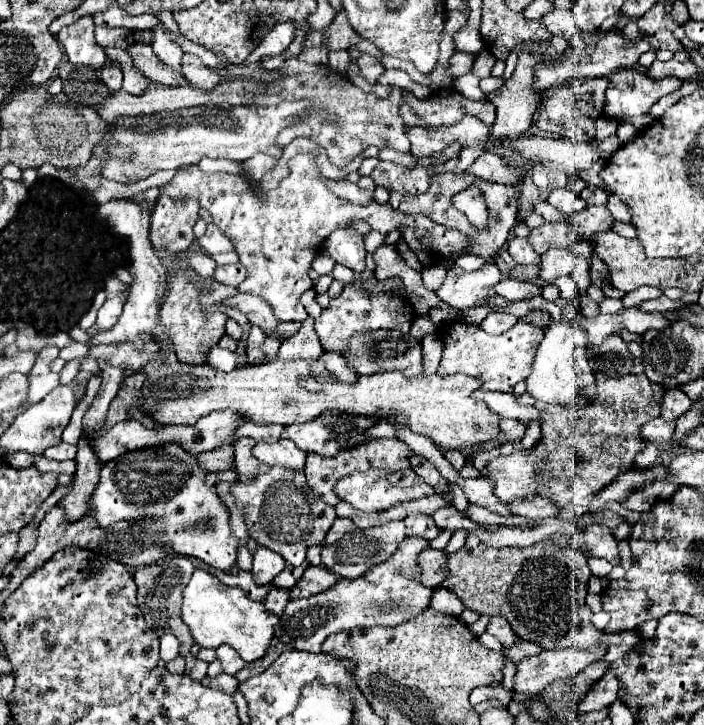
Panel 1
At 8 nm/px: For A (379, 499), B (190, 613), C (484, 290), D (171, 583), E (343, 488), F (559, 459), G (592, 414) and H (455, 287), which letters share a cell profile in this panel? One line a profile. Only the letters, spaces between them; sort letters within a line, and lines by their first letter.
A E
B
C H
D
F G

